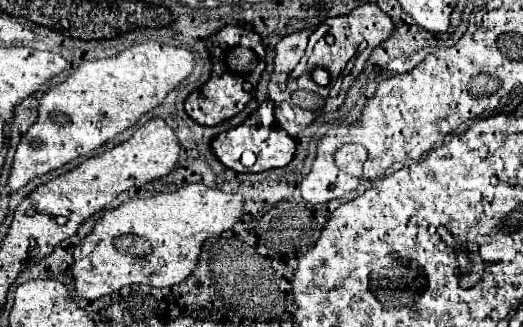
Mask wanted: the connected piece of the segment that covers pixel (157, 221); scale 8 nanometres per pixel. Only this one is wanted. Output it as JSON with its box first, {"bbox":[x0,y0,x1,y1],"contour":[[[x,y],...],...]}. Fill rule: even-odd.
{"bbox":[72,184,242,300],"contour":[[[186,184],[174,192],[156,192],[150,198],[128,198],[114,210],[106,210],[94,224],[92,232],[84,238],[92,242],[92,252],[86,258],[76,258],[72,266],[74,292],[80,298],[96,300],[128,284],[150,284],[150,286],[174,286],[182,282],[196,266],[202,242],[230,230],[242,216],[242,196],[224,194],[220,190],[206,188],[204,184]]]}

